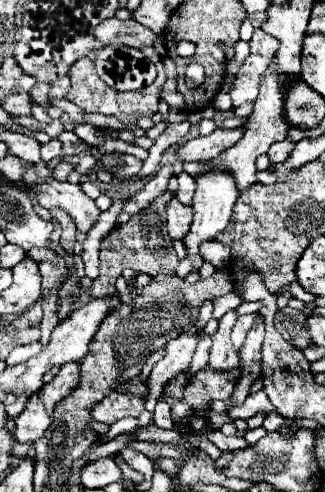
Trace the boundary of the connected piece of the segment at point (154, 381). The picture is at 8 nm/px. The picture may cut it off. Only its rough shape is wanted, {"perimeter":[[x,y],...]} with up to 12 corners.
{"perimeter":[[177,337],[149,375],[145,409],[189,367],[195,337]]}

